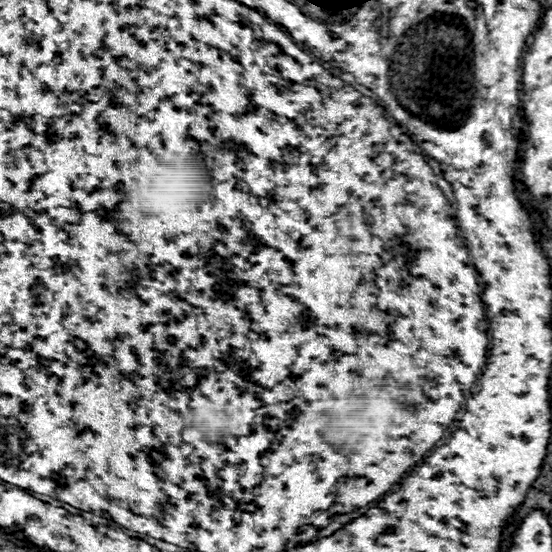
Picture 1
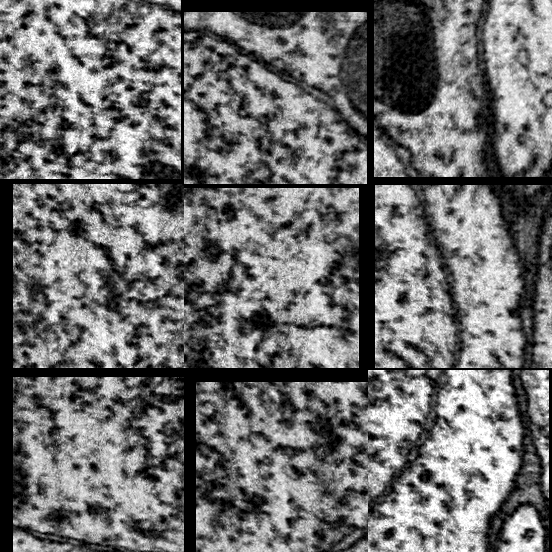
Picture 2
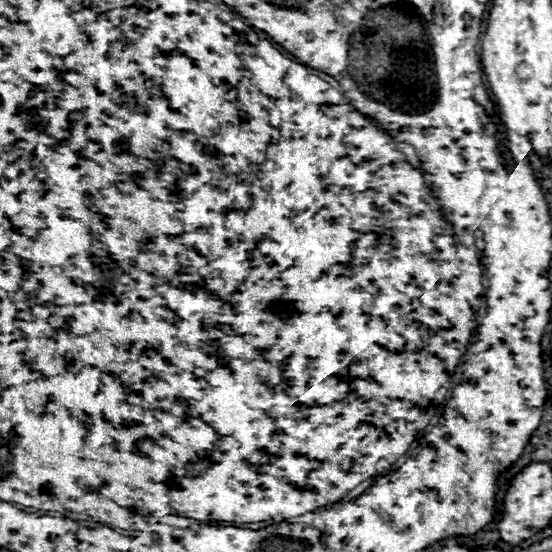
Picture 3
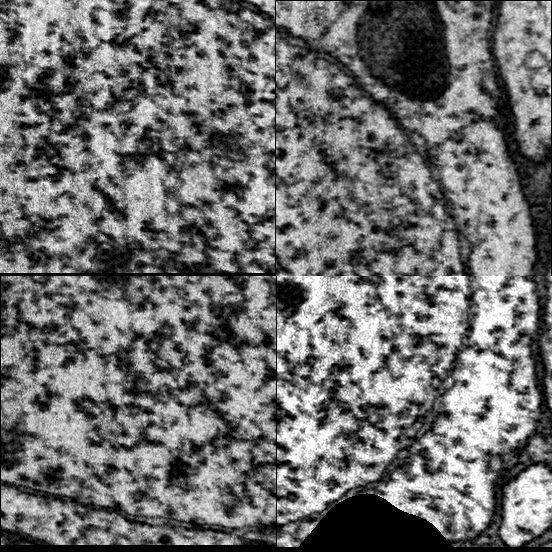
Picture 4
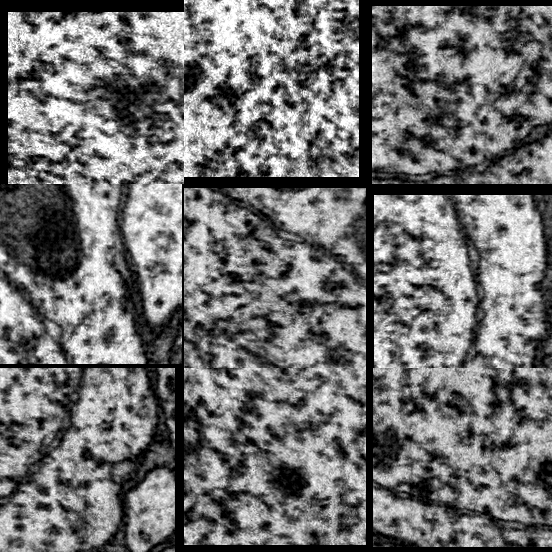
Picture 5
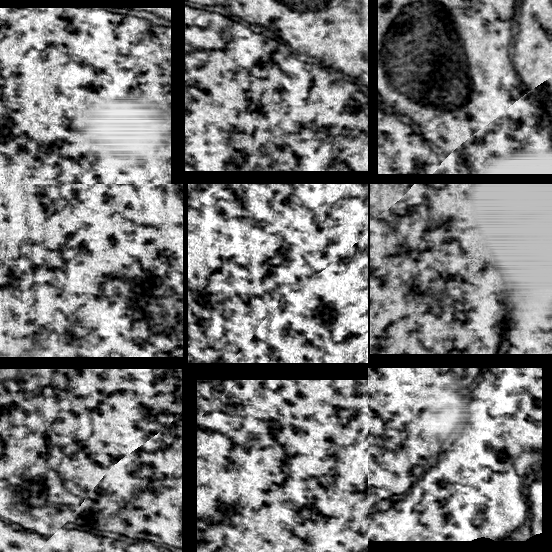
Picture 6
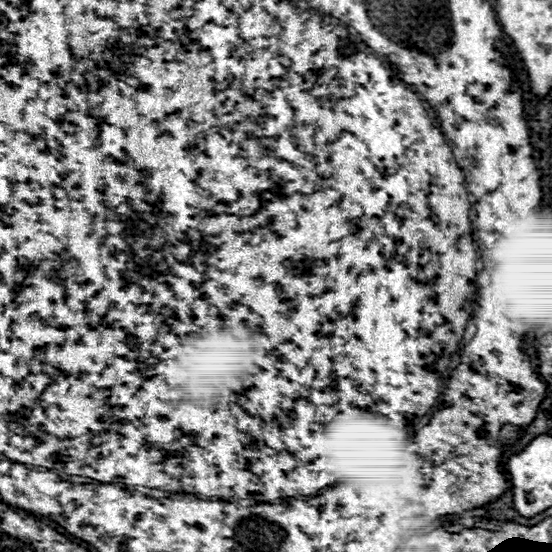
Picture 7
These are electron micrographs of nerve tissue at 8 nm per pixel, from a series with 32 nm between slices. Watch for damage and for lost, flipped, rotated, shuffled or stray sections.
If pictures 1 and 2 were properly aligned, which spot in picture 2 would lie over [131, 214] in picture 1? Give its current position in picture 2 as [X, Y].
[106, 228]

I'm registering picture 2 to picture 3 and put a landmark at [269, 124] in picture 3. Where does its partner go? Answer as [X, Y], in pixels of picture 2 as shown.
[257, 146]

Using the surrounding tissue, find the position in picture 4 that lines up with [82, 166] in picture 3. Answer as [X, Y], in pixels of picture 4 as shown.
[93, 149]

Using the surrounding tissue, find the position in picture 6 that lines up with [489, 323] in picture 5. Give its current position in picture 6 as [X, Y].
[520, 317]

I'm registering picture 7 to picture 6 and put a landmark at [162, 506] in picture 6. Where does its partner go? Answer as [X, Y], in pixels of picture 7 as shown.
[132, 448]

